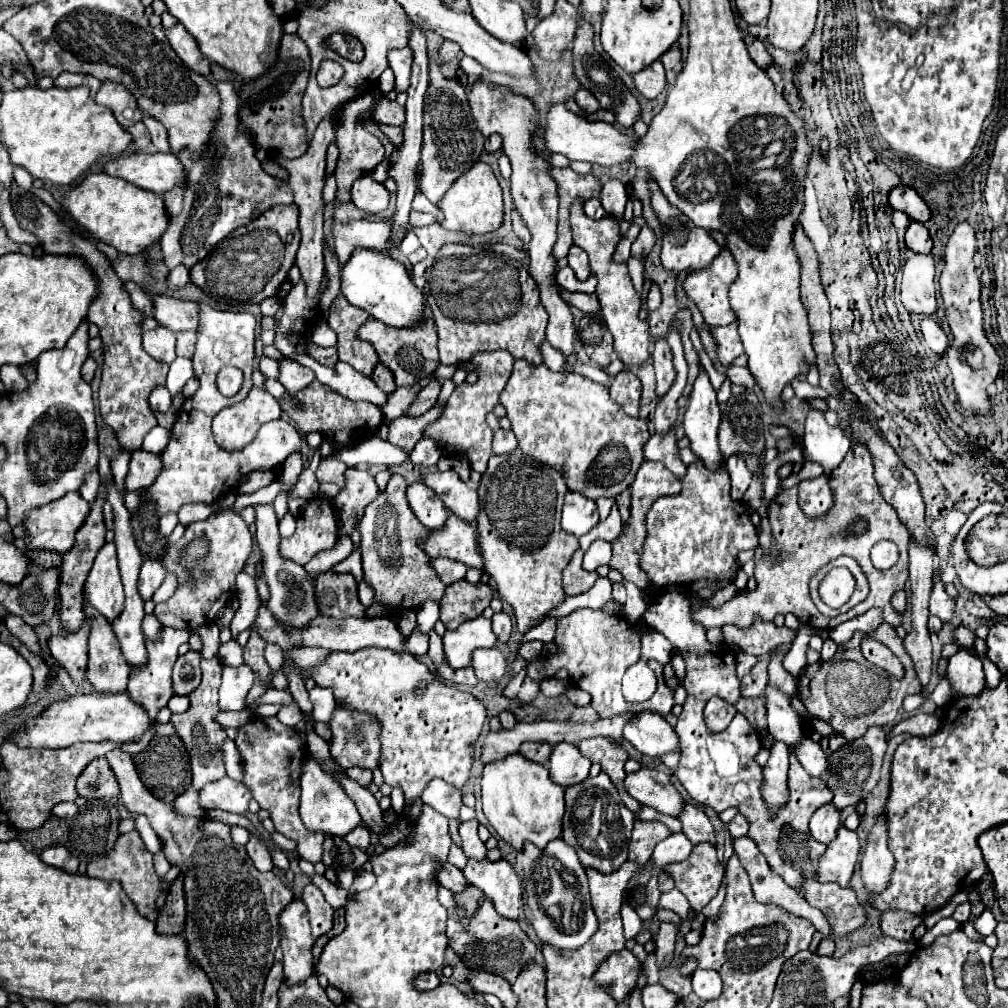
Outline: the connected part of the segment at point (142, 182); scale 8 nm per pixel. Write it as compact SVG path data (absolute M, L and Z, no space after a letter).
M121 154L119 158L111 158L109 162L105 162L103 172L115 178L123 178L155 194L165 194L177 184L185 184L185 172L175 154Z

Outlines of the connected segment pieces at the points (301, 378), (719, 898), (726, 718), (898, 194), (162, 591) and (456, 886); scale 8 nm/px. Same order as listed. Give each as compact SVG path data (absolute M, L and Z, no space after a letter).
M281 358L279 360L279 382L285 386L285 390L289 392L297 392L297 390L303 390L307 384L313 382L313 372L305 366L301 366L299 362L295 360L287 360L287 358Z
M723 880L723 884L721 884L721 888L719 888L719 892L717 892L717 896L701 910L701 914L705 916L705 918L711 918L711 916L715 916L715 912L721 908L721 904L723 904L723 900L725 900L725 880Z
M711 698L705 706L705 724L711 732L723 732L731 724L735 714L735 706L727 704L721 698Z
M895 186L895 188L891 188L891 192L889 192L889 206L893 210L905 212L911 220L917 220L917 222L923 222L923 224L931 218L931 212L929 212L927 204L909 186Z
M167 576L167 580L159 586L159 590L153 594L153 602L155 604L159 604L159 602L165 602L173 592L175 592L175 586L177 586L177 580L175 580L175 576Z
M449 862L443 864L443 868L437 872L439 884L445 886L447 890L451 890L453 894L459 894L467 888L467 880L463 880L463 872L457 870L455 866L451 866Z

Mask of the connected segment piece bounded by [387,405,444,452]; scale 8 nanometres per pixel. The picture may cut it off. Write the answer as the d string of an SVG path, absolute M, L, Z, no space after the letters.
M433 406L419 418L403 418L403 424L395 424L395 420L389 422L389 434L387 440L407 452L415 448L415 444L423 438L423 432L427 424L433 424L441 416L444 406Z

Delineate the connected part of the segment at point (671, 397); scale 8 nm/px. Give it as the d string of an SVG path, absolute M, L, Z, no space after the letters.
M675 326L669 330L667 342L669 342L669 346L673 350L673 364L675 364L677 378L675 378L671 390L657 404L657 412L655 412L655 432L657 434L669 432L671 424L677 418L677 398L681 396L681 392L683 392L685 384L687 384L687 360L683 356L683 344L681 344L681 338L679 338L679 332L677 332Z

